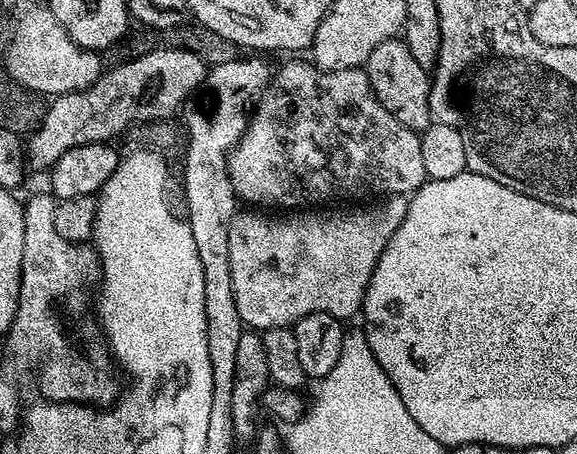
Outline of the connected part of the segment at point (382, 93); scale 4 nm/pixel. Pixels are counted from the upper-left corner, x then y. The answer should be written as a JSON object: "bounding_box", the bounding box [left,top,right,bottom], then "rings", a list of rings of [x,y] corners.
{"bounding_box":[365,38,433,134],"rings":[[[396,38],[381,42],[373,54],[369,54],[365,65],[369,82],[375,91],[375,97],[405,127],[422,134],[433,123],[431,114],[431,77],[426,69],[418,65],[410,53],[409,46]]]}

